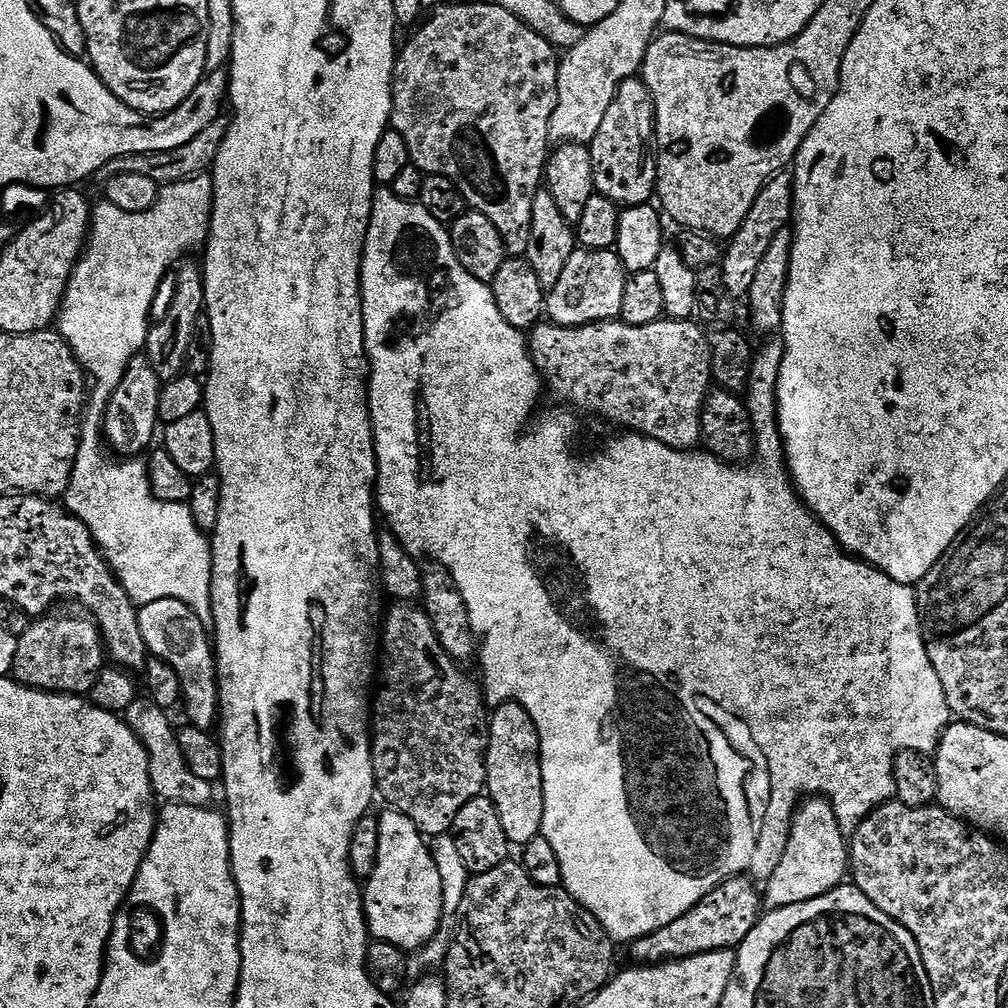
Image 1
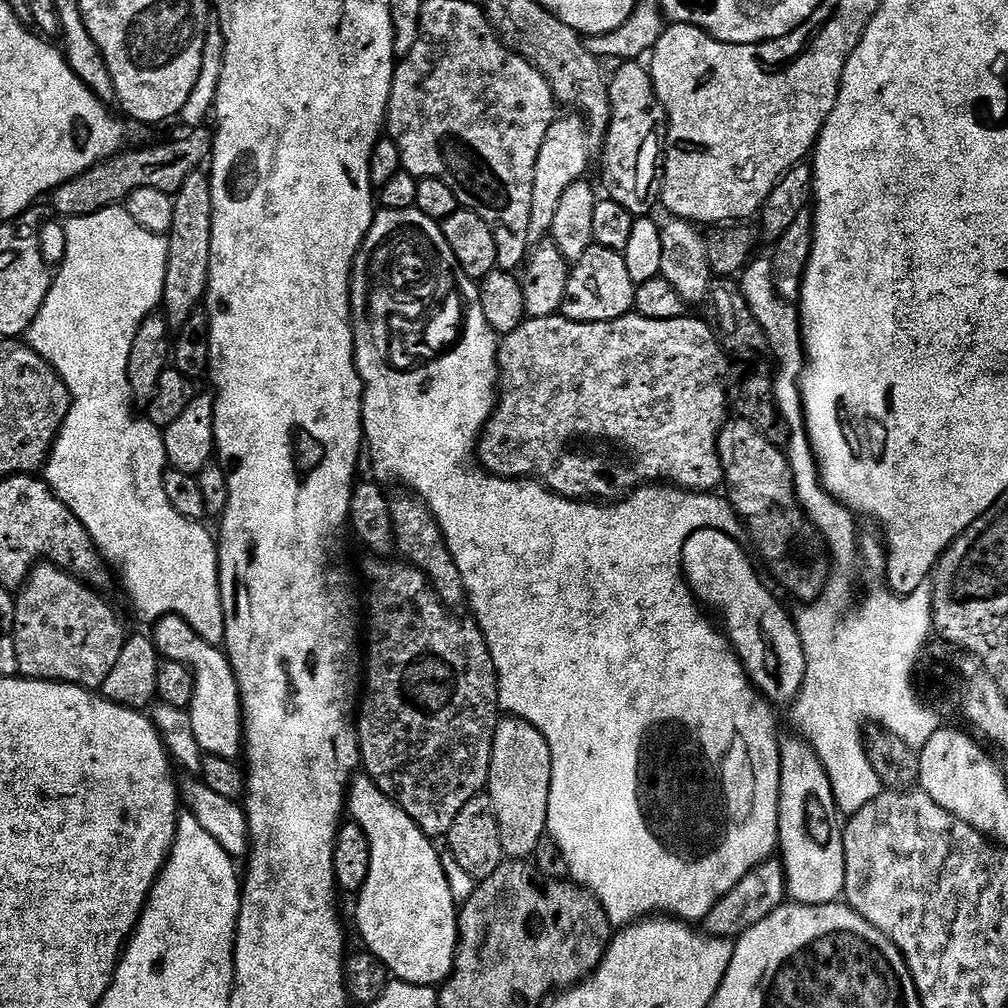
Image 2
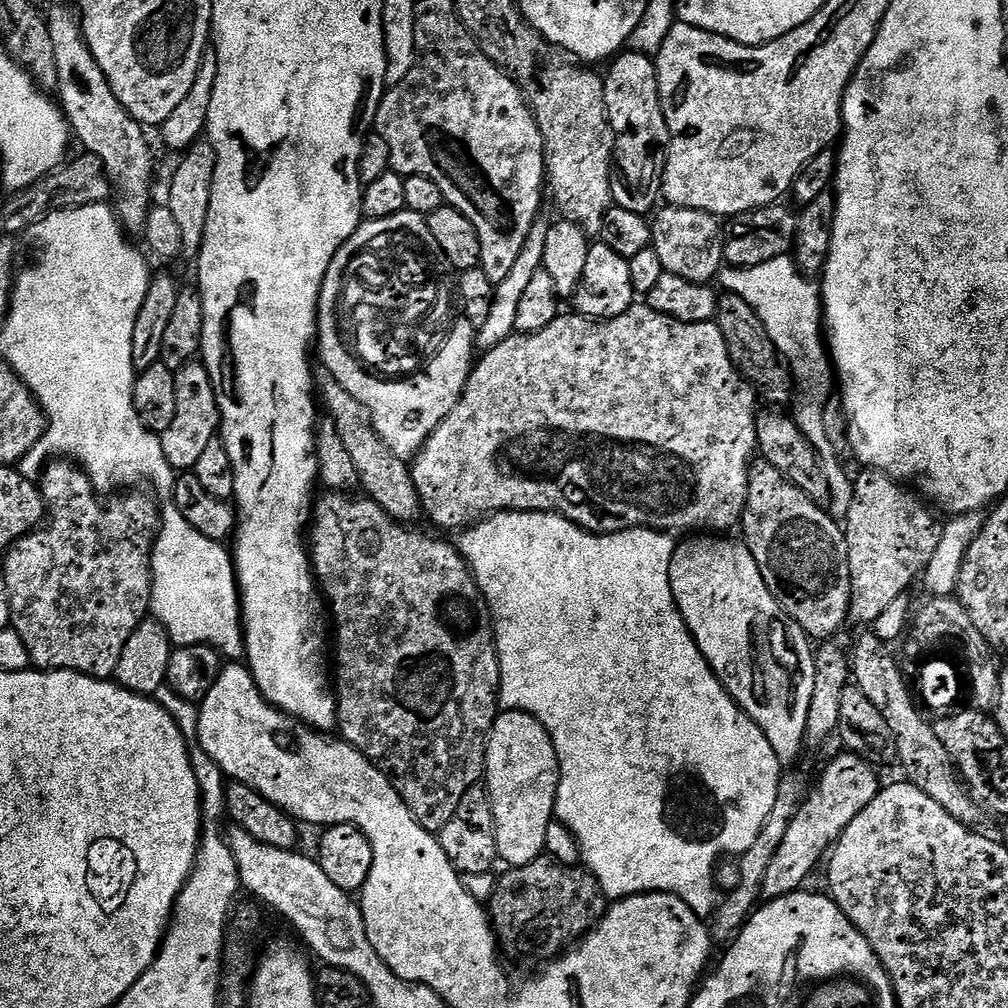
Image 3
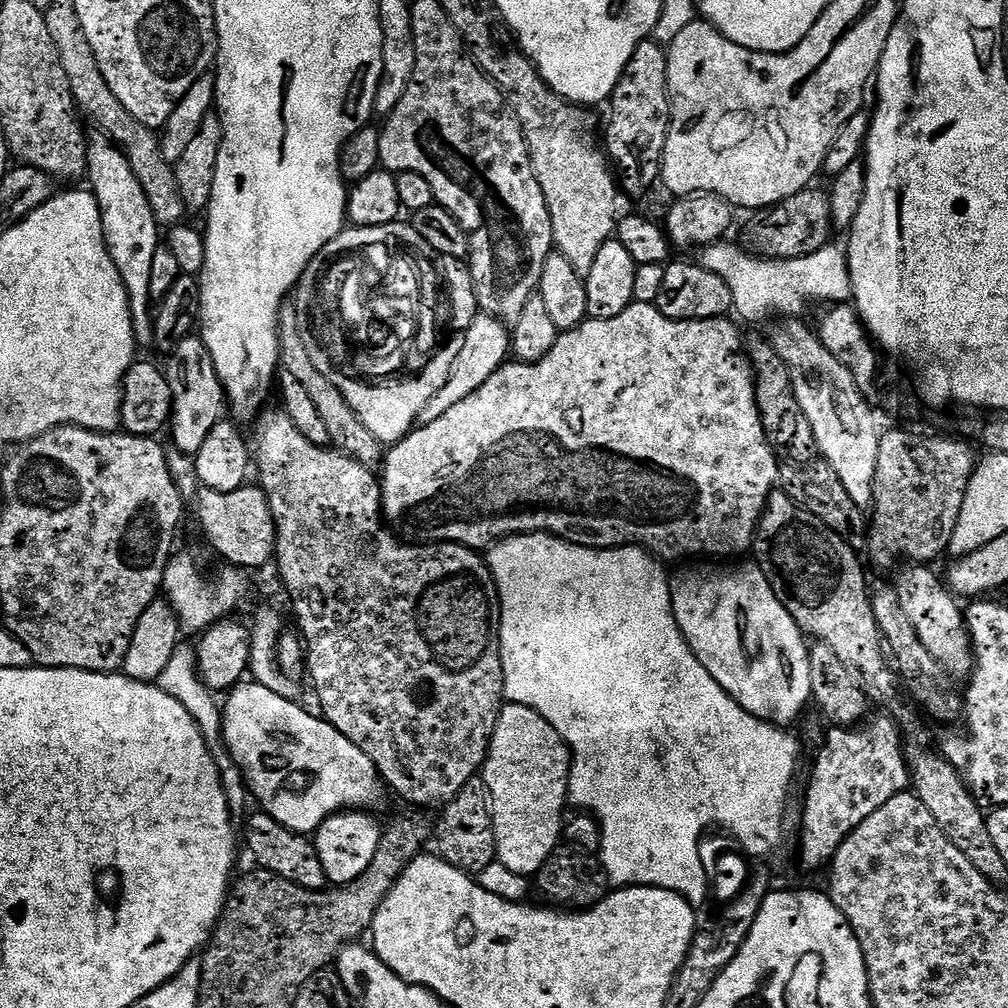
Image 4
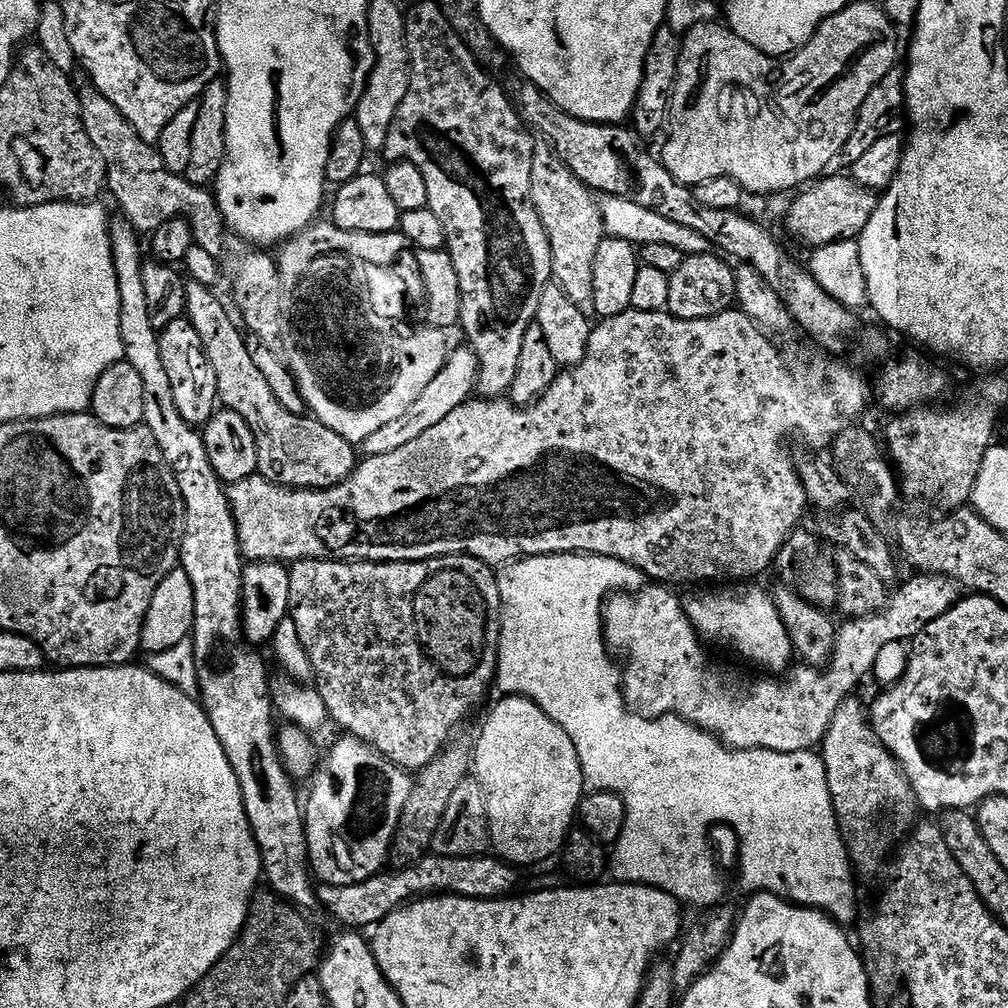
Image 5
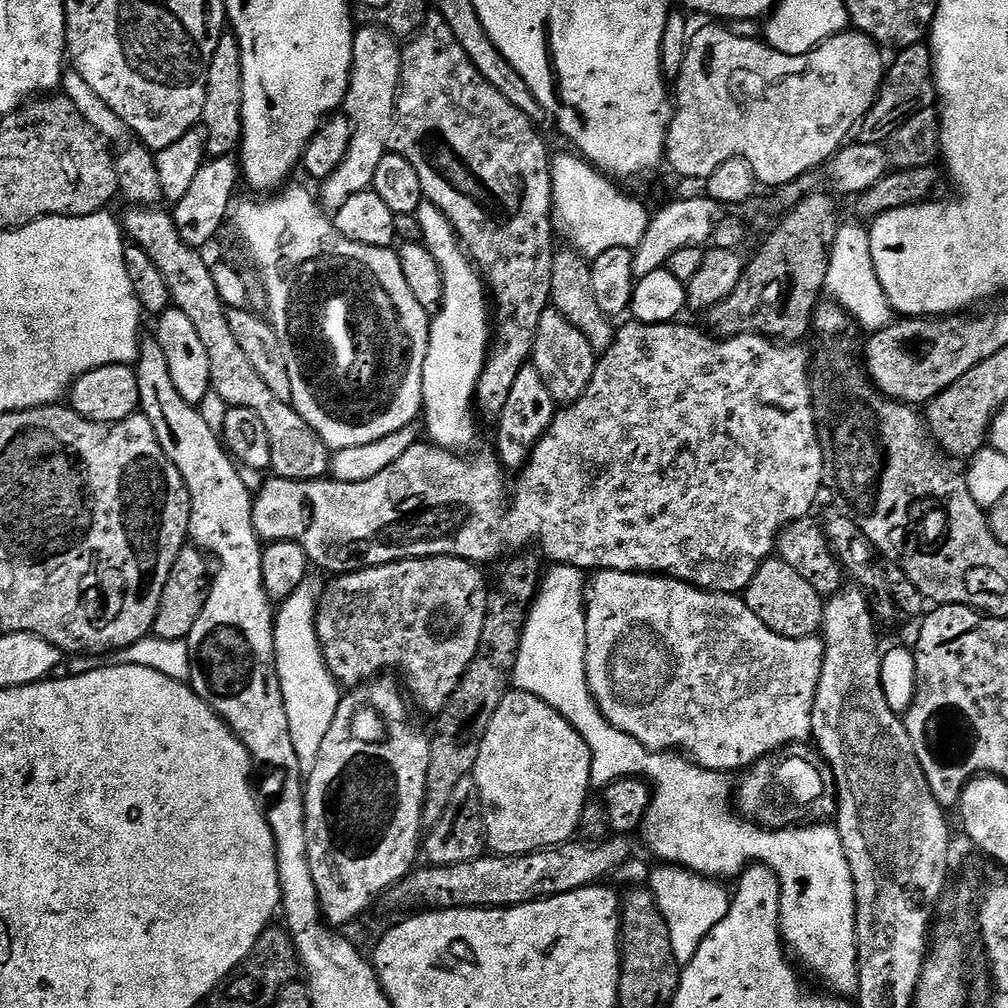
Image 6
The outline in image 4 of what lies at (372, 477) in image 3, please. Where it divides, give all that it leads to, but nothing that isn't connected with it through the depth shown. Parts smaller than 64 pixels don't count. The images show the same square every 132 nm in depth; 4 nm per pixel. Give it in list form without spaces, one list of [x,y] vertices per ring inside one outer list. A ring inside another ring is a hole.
[[[288,314],[288,316],[281,315],[279,317],[278,335],[280,337],[280,364],[283,371],[294,374],[294,378],[298,378],[298,382],[302,384],[306,394],[314,402],[314,407],[318,410],[323,425],[326,426],[326,434],[331,447],[346,453],[350,458],[354,458],[363,464],[369,466],[379,465],[382,460],[380,440],[374,438],[374,434],[370,434],[370,430],[366,430],[366,426],[362,426],[356,411],[344,401],[344,397],[338,391],[337,385],[333,381],[327,380],[320,373],[320,368],[314,366],[314,362],[310,362],[310,354],[306,354],[306,346],[302,342],[300,326],[296,322],[295,315]]]

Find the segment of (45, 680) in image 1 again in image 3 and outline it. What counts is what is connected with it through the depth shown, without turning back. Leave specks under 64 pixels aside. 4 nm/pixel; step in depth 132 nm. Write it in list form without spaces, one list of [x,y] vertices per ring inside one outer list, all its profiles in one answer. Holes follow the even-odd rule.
[[[64,458],[53,459],[43,469],[38,487],[46,505],[46,523],[21,540],[15,540],[2,556],[10,626],[22,638],[29,661],[37,669],[77,672],[111,681],[123,647],[150,612],[152,548],[160,530],[161,509],[158,504],[156,508],[157,501],[147,491],[140,492],[144,490],[128,490],[101,498],[83,468]]]

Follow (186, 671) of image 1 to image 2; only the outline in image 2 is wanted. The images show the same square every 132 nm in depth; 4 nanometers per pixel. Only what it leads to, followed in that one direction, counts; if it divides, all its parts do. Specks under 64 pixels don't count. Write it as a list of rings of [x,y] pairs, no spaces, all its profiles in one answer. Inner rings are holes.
[[[163,616],[162,619],[157,620],[151,629],[150,637],[163,659],[188,665],[196,676],[192,706],[187,711],[190,721],[193,722],[194,737],[197,738],[202,753],[236,760],[242,752],[244,718],[240,707],[240,687],[232,669],[232,663],[228,661],[227,655],[217,645],[204,641],[180,616]]]

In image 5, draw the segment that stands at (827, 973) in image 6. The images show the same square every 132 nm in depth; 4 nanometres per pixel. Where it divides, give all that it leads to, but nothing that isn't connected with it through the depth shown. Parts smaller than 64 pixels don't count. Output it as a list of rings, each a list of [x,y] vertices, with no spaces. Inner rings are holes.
[[[583,554],[526,556],[522,560],[507,565],[499,573],[498,579],[500,582],[500,654],[496,658],[495,687],[497,689],[500,687],[501,693],[524,696],[527,700],[532,700],[545,714],[554,718],[554,722],[558,722],[558,726],[562,726],[566,734],[570,734],[570,742],[574,742],[578,750],[578,758],[582,762],[585,789],[594,792],[613,792],[622,798],[626,806],[626,822],[622,826],[622,834],[618,842],[610,852],[610,872],[611,875],[616,875],[613,877],[619,883],[647,884],[650,888],[657,888],[670,894],[675,900],[685,905],[697,904],[700,910],[708,910],[719,905],[723,901],[720,899],[724,896],[724,876],[716,865],[716,856],[712,853],[711,846],[708,845],[708,827],[711,824],[729,824],[740,839],[740,884],[748,891],[748,894],[770,892],[773,896],[780,896],[802,908],[819,908],[820,911],[827,912],[837,924],[848,926],[848,923],[856,916],[856,884],[852,881],[854,869],[848,859],[848,849],[844,847],[844,837],[840,834],[840,824],[836,820],[836,811],[832,805],[832,795],[826,778],[824,757],[819,751],[779,752],[755,748],[738,752],[735,748],[725,748],[724,743],[716,736],[703,732],[701,728],[680,716],[660,716],[656,720],[649,720],[646,716],[637,716],[629,709],[624,700],[622,676],[618,671],[617,661],[613,659],[606,647],[602,605],[609,594],[635,589],[641,583],[639,580],[642,580],[642,573],[638,569],[621,560],[605,556]]]

